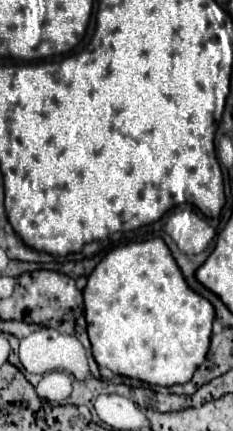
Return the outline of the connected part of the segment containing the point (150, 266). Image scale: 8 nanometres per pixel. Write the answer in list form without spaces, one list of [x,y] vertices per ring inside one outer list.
[[[160,237],[112,249],[88,277],[84,307],[96,363],[124,377],[150,385],[184,385],[210,349],[214,307],[186,285]]]

